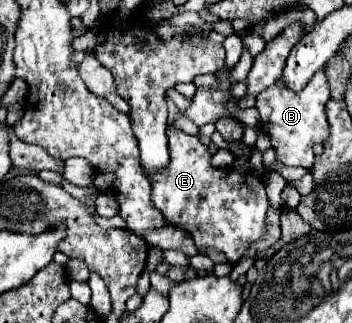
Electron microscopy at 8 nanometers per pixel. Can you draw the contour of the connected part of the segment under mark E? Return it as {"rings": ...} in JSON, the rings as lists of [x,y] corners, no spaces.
{"rings":[[[175,126],[167,128],[167,138],[171,162],[163,172],[151,178],[153,204],[167,222],[177,222],[175,226],[185,228],[193,236],[201,254],[207,252],[207,248],[219,252],[247,252],[249,246],[267,232],[265,220],[271,204],[263,180],[251,172],[241,174],[233,166],[225,170],[213,168],[207,146],[203,146],[197,136],[189,136]]]}

